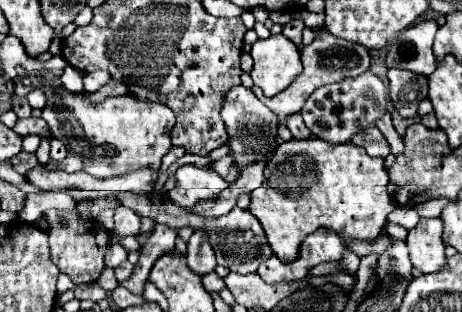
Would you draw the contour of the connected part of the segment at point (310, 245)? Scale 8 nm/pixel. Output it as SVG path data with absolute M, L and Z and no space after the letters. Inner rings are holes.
M318 229L316 233L308 235L306 241L302 243L302 251L296 261L284 265L276 257L270 257L260 263L258 269L270 269L264 271L262 279L268 283L278 283L280 281L280 271L284 271L284 281L298 281L304 275L308 275L310 269L324 261L338 261L344 253L344 245L340 243L338 235L330 229ZM270 273L270 275L268 275ZM278 273L278 275L274 275Z

